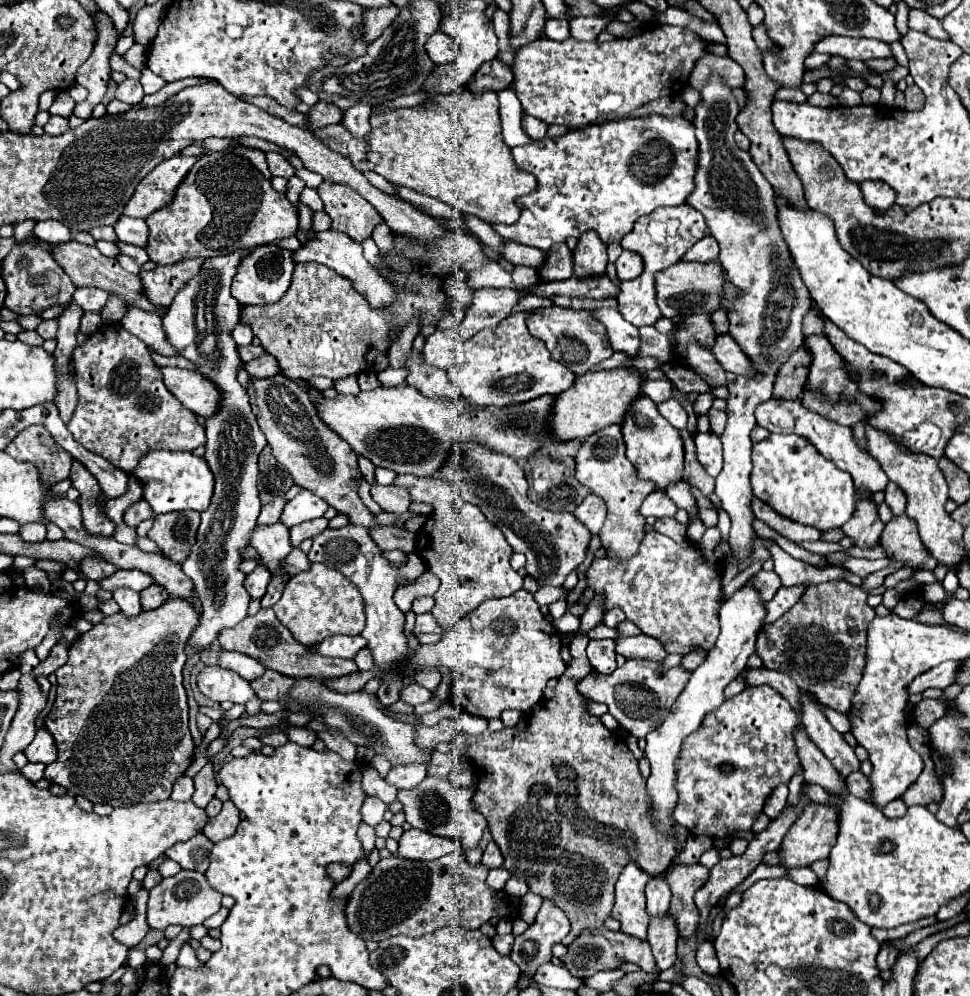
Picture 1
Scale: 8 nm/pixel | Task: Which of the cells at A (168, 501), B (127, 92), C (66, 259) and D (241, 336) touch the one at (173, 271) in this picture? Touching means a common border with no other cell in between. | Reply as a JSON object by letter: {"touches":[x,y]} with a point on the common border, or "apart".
{"A":"apart","B":"apart","C":{"touches":[148,295]},"D":"apart"}

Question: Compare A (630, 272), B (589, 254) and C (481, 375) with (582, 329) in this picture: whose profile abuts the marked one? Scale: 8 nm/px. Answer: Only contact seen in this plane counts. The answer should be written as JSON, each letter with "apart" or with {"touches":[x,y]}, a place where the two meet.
{"A":"apart","B":"apart","C":{"touches":[547,347]}}

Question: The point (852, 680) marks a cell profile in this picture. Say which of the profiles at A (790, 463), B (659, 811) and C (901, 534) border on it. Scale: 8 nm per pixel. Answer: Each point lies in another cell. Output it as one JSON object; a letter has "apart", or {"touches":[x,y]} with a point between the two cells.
{"A":"apart","B":{"touches":[758,636]},"C":{"touches":[898,562]}}

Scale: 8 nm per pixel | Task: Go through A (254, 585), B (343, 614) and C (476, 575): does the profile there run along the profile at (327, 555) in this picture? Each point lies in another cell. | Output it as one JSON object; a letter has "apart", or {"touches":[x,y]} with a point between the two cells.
{"A":"apart","B":{"touches":[353,585]},"C":{"touches":[422,558]}}

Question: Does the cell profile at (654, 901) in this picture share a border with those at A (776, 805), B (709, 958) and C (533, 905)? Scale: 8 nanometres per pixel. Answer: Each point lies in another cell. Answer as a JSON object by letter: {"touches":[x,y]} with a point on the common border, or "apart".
{"A":"apart","B":"apart","C":"apart"}

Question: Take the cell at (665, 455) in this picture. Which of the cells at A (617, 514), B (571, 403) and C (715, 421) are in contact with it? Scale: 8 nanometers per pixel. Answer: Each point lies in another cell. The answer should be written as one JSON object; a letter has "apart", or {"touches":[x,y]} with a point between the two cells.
{"A":{"touches":[631,461]},"B":{"touches":[629,408]},"C":"apart"}

